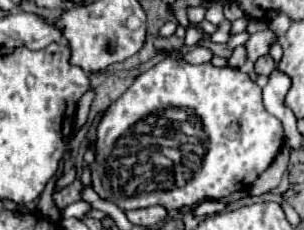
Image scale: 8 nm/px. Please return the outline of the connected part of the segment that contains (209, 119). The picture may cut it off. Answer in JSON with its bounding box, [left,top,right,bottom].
[94,59,284,211]

